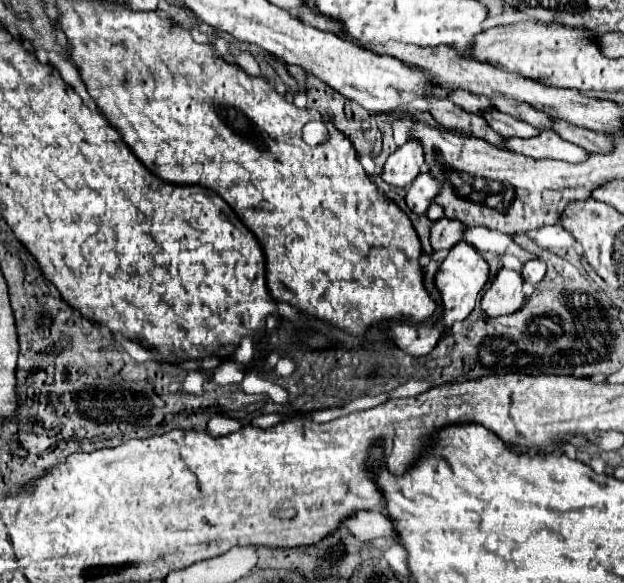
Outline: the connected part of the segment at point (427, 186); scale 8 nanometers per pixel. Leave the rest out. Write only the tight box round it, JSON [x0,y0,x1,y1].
[406,172,438,214]

